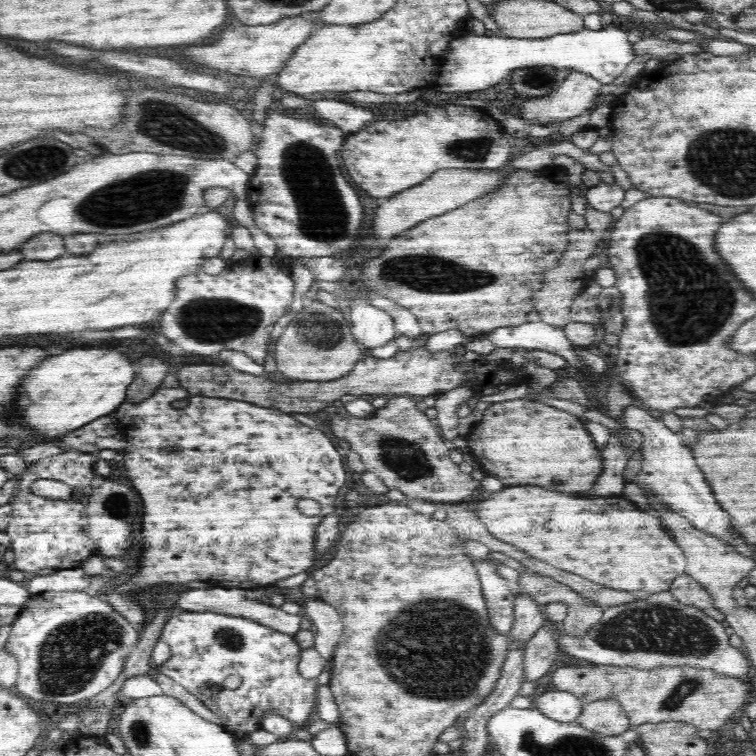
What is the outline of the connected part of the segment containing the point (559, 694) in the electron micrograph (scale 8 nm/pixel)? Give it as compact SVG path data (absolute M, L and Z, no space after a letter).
M554 689L535 696L535 702L536 709L544 714L544 717L563 723L575 722L584 708L584 703L580 703L580 700L570 692Z

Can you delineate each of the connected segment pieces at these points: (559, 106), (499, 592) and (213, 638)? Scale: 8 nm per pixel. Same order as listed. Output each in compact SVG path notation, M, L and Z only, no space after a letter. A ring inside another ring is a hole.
M572 71L554 92L542 97L532 97L523 102L519 117L531 124L546 125L583 116L596 107L601 85L602 83L592 78L589 73Z
M475 560L475 568L482 584L490 624L496 633L507 635L514 622L515 593L508 581L497 572L498 561Z
M177 610L168 618L161 638L170 647L171 657L164 664L156 666L155 671L172 678L197 696L209 710L221 716L221 725L235 739L248 737L252 732L256 732L261 728L262 719L272 712L292 721L296 729L306 728L315 718L316 700L318 700L317 688L320 684L313 683L299 675L298 663L302 649L296 642L295 636L272 630L242 616L232 618L232 616L224 616L224 613L214 613L213 611ZM228 676L240 676L240 686L233 690L222 687L214 696L202 694L202 686L206 686L206 684L222 686Z

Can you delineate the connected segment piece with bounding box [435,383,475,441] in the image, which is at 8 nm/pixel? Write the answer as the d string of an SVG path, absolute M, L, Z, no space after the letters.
M466 383L457 386L454 390L435 398L435 408L437 410L436 426L441 431L443 440L454 440L460 436L458 434L458 415L456 408L466 402L475 393L474 385Z

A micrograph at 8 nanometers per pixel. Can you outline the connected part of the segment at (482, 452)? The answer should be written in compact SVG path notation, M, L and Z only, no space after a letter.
M492 399L491 405L483 412L482 419L476 423L467 436L467 448L478 458L486 472L502 476L504 484L532 484L546 490L570 488L570 492L590 490L598 474L602 472L602 455L596 448L592 437L585 429L583 418L571 415L556 407L545 405L532 399L513 399L499 401Z

